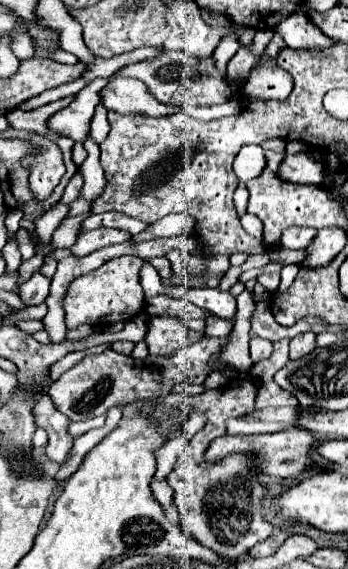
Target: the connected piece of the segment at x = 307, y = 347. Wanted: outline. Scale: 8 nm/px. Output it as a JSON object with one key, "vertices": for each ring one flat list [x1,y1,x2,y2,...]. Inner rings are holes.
{"vertices":[[303,332,303,334,297,334,295,338,291,338,289,358,291,358,291,360,303,358,303,356,305,356,305,354,309,354,311,350,315,350,315,334,313,334,313,332]]}

